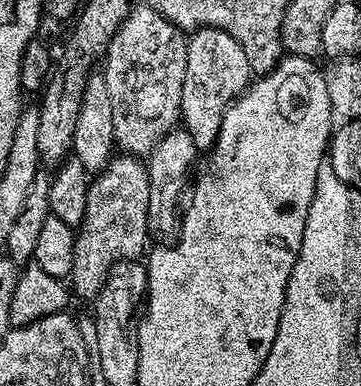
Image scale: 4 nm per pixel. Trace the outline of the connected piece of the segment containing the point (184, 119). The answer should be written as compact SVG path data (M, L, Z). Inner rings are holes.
M218 28L192 29L185 45L187 70L183 78L180 123L189 131L191 142L195 142L199 150L208 150L217 140L224 112L251 83L249 63L243 46L239 46L231 34Z

